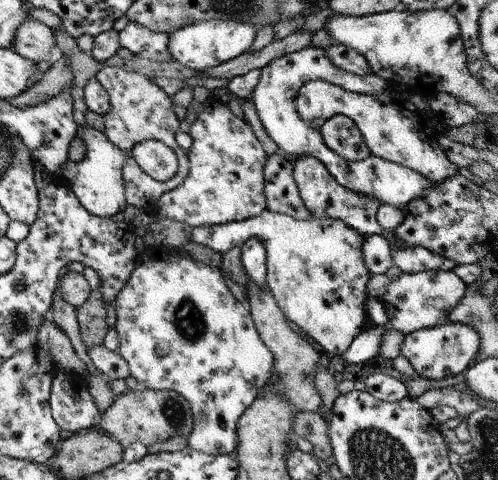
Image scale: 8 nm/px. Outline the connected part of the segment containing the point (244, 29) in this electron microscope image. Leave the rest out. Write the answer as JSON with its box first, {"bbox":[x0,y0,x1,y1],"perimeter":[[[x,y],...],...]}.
{"bbox":[168,21,255,70],"perimeter":[[[197,21],[168,34],[168,51],[173,60],[191,68],[202,70],[227,62],[246,52],[255,36],[254,26],[231,21]]]}

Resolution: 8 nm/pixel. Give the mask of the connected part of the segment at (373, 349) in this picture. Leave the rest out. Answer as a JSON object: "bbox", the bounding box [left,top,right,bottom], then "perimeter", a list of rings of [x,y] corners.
{"bbox":[340,325,386,364],"perimeter":[[[369,325],[363,327],[361,332],[353,338],[347,350],[340,356],[344,363],[359,364],[375,358],[380,349],[382,334],[386,326]]]}

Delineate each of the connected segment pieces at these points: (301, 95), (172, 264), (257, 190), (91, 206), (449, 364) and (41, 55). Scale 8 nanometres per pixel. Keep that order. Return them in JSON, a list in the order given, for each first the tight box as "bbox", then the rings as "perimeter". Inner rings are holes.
[{"bbox":[294,78,457,183],"perimeter":[[[319,78],[301,86],[294,98],[294,105],[299,118],[315,130],[319,130],[333,115],[350,118],[359,129],[371,155],[414,170],[431,183],[457,174],[457,166],[449,162],[437,143],[440,129],[431,118],[425,117],[406,100],[395,100],[386,89],[373,94],[356,93],[331,84],[326,78]]]},{"bbox":[111,248,273,455],"perimeter":[[[167,248],[166,258],[144,258],[136,263],[135,268],[131,271],[129,278],[122,284],[119,292],[115,295],[114,301],[114,325],[111,327],[116,330],[118,336],[117,353],[123,357],[127,363],[128,374],[136,380],[138,388],[153,389],[154,391],[166,390],[175,391],[181,395],[189,404],[192,416],[192,429],[186,438],[186,446],[197,452],[207,453],[209,455],[233,454],[237,446],[236,422],[241,413],[253,402],[258,390],[267,383],[268,376],[272,367],[273,357],[271,352],[257,334],[254,327],[250,312],[243,308],[243,304],[239,303],[225,286],[222,275],[217,267],[209,267],[200,261],[194,261],[183,252],[174,252],[169,254]]]},{"bbox":[153,98,266,228],"perimeter":[[[209,98],[203,102],[203,109],[190,124],[187,134],[193,140],[191,152],[187,154],[187,176],[178,187],[160,196],[153,214],[182,222],[191,228],[217,226],[259,216],[266,208],[262,189],[266,154],[249,125],[236,117],[228,104]]]},{"bbox":[52,127,127,217],"perimeter":[[[77,127],[76,136],[85,143],[85,156],[76,163],[67,160],[62,170],[52,178],[69,187],[89,214],[111,217],[116,212],[123,211],[127,206],[122,179],[125,154],[97,129]]]},{"bbox":[400,321,480,380],"perimeter":[[[445,321],[404,335],[400,355],[411,363],[415,375],[441,380],[445,376],[457,376],[459,372],[463,372],[477,356],[479,345],[480,336],[469,325],[457,321]]]},{"bbox":[11,18,55,67],"perimeter":[[[28,18],[15,29],[11,49],[24,59],[32,60],[39,67],[48,65],[51,50],[55,45],[51,28]]]}]

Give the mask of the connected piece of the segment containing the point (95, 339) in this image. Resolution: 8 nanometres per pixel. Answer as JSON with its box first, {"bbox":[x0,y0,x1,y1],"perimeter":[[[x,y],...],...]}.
{"bbox":[76,287,109,352],"perimeter":[[[101,287],[95,288],[95,290],[90,290],[89,296],[87,297],[87,300],[80,306],[77,307],[76,310],[76,321],[78,322],[78,331],[79,331],[79,336],[80,339],[82,340],[82,343],[86,346],[86,352],[87,352],[87,347],[93,347],[95,345],[101,345],[102,340],[105,336],[105,333],[109,329],[107,324],[106,324],[106,310],[104,308],[104,304],[102,303],[102,298],[101,298]]]}

